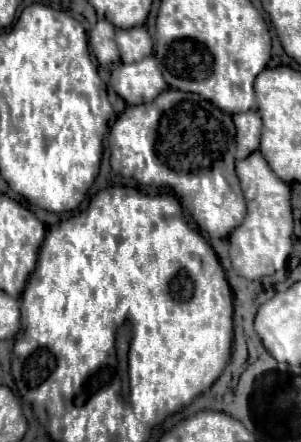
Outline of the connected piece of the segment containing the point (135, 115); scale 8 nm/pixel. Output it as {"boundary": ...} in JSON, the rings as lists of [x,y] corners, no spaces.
{"boundary":[[[168,88],[154,102],[142,106],[128,106],[110,128],[108,144],[112,150],[110,164],[116,174],[134,178],[141,186],[168,186],[168,189],[174,189],[176,198],[188,208],[194,222],[210,238],[226,238],[230,230],[234,230],[242,222],[246,214],[246,204],[240,182],[234,174],[234,124],[226,112],[218,110],[202,96]]]}

